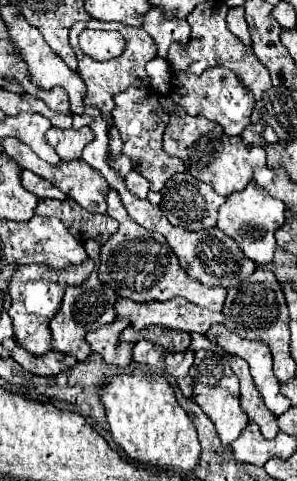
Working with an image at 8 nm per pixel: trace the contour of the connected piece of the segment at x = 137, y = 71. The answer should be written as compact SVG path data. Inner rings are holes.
M82 21L78 25L74 25L74 29L70 29L70 45L78 57L78 67L80 67L80 77L82 81L86 83L86 97L84 97L84 103L86 105L92 105L92 107L98 107L100 111L108 111L112 113L114 109L114 95L120 93L120 91L126 91L128 87L150 87L150 77L146 73L146 63L150 59L156 57L158 49L156 49L156 43L154 39L142 29L142 27L128 27L124 25L124 41L126 41L126 47L124 47L124 53L120 57L114 57L114 59L108 59L108 61L96 61L96 59L90 59L88 55L82 53L82 49L78 47L78 35L84 31L84 29L108 29L108 25L114 25L114 23L102 23L102 21Z

